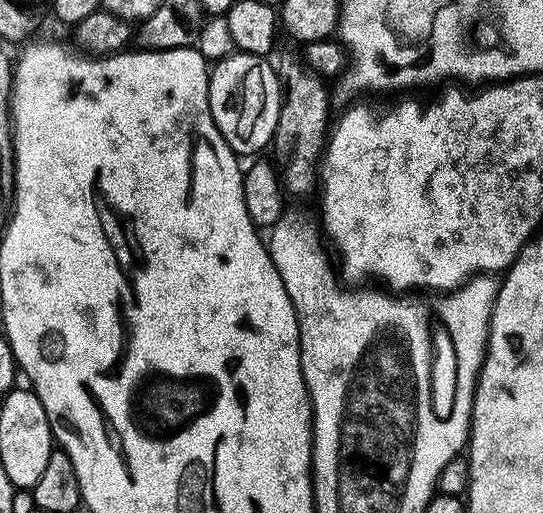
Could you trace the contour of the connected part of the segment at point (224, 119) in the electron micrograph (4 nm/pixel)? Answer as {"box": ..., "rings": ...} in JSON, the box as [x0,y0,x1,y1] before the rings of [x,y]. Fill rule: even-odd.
{"box":[208,52,281,157],"rings":[[[233,52],[215,61],[208,77],[210,114],[226,142],[237,157],[255,157],[269,147],[278,126],[281,105],[280,79],[277,69],[263,56]]]}

